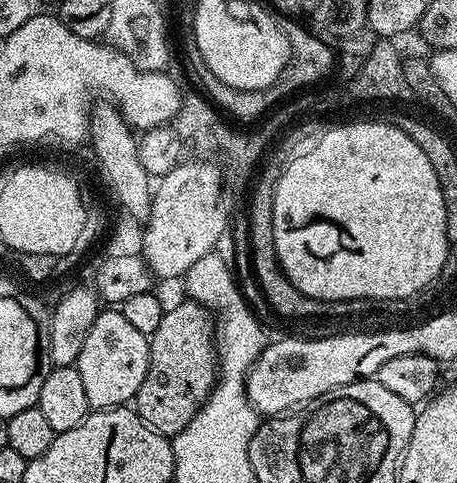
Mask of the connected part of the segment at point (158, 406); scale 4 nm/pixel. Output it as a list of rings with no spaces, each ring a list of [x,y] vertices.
[[[194,301],[187,302],[169,306],[158,329],[154,329],[150,336],[150,361],[134,400],[134,410],[141,421],[153,427],[159,435],[169,437],[182,433],[182,429],[194,421],[218,378],[211,316],[207,308]]]

